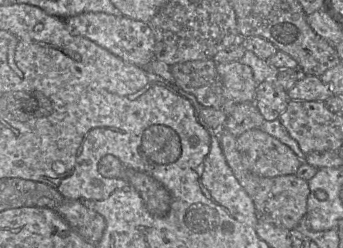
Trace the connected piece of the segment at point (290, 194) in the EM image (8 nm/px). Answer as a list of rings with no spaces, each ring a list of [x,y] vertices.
[[[224,127],[220,129],[220,145],[227,164],[231,168],[235,178],[252,199],[258,216],[269,220],[269,222],[279,227],[295,230],[307,213],[307,200],[310,193],[308,182],[292,174],[261,177],[251,173],[242,163],[240,153],[237,149],[237,137],[233,136]]]

